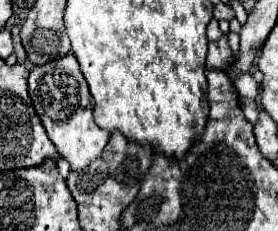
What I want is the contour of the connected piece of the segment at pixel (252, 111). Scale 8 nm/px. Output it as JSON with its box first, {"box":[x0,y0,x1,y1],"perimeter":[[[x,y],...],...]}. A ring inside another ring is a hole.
{"box":[240,98,259,125],"perimeter":[[[240,98],[240,105],[245,118],[255,125],[258,121],[259,108],[253,99]]]}

